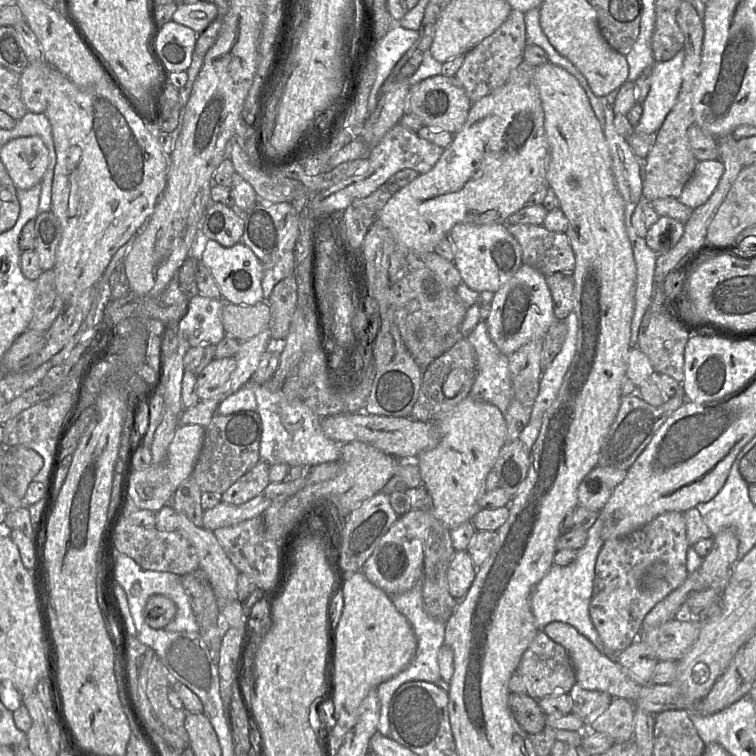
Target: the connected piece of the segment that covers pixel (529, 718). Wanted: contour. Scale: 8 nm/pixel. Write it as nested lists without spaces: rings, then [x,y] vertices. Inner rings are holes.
[[[511,693],[508,696],[511,712],[527,734],[536,735],[546,726],[546,715],[538,700],[525,693]]]

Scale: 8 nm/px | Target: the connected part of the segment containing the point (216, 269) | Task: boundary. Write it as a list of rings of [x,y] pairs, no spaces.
[[[208,239],[200,256],[200,262],[212,274],[225,302],[255,305],[261,301],[266,301],[263,298],[261,285],[264,274],[263,265],[253,251],[242,241],[231,247],[224,247],[216,241]]]

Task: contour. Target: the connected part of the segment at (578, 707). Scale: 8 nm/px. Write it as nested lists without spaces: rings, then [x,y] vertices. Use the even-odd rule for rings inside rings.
[[[577,682],[569,691],[569,695],[573,702],[572,713],[585,724],[603,713],[612,700],[608,693],[584,689]]]

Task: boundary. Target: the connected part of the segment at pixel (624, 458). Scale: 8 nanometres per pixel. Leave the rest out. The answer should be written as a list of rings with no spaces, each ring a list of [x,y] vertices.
[[[638,393],[622,396],[617,415],[602,445],[598,466],[628,470],[651,441],[665,420],[686,401],[686,397],[674,395],[660,406],[645,402]]]

